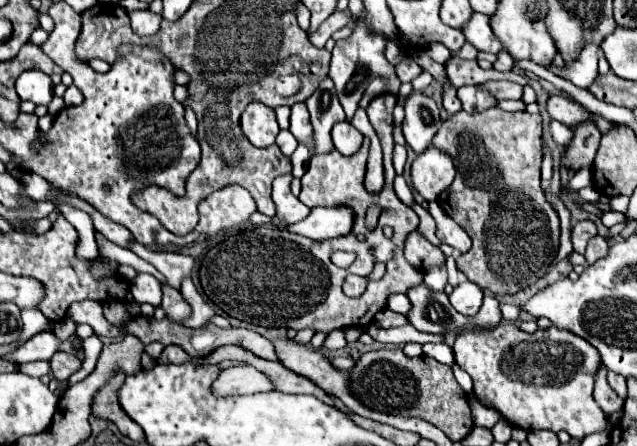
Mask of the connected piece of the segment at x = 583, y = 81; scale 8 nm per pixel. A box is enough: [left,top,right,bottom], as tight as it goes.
[550,44,600,88]

